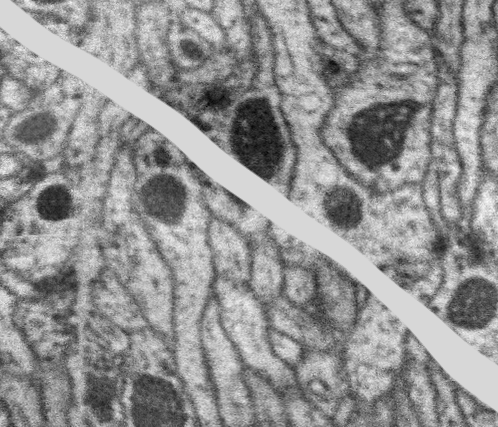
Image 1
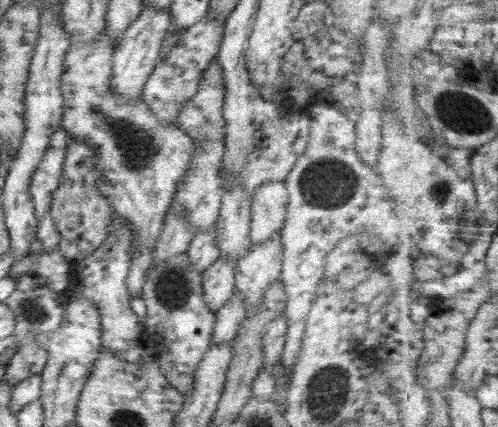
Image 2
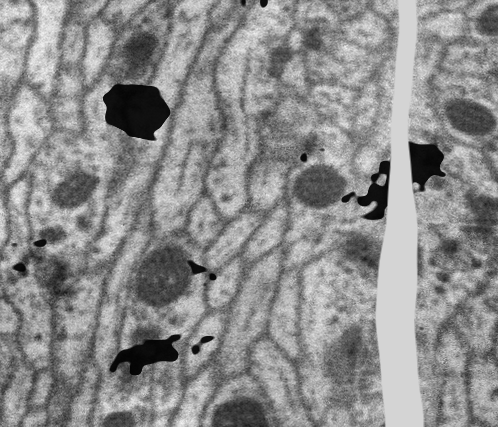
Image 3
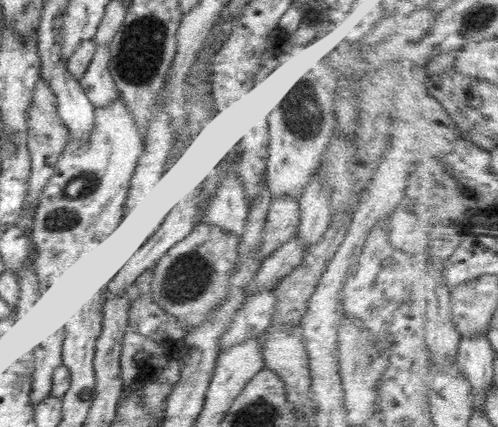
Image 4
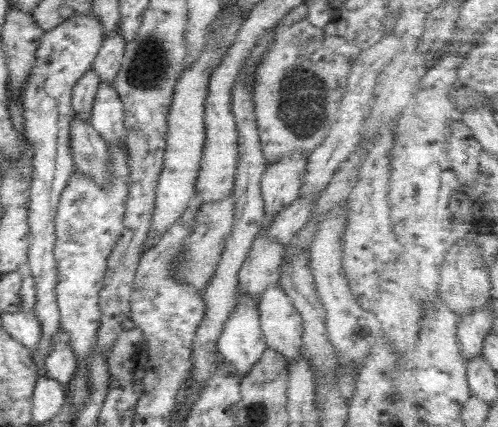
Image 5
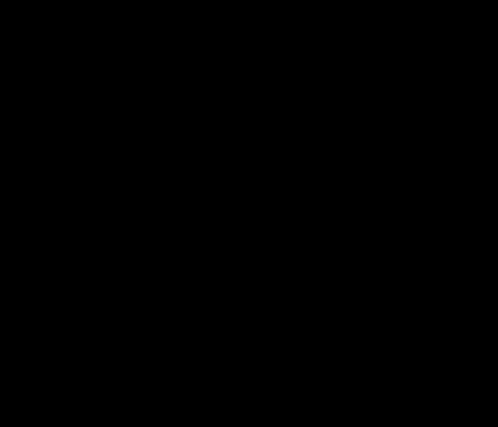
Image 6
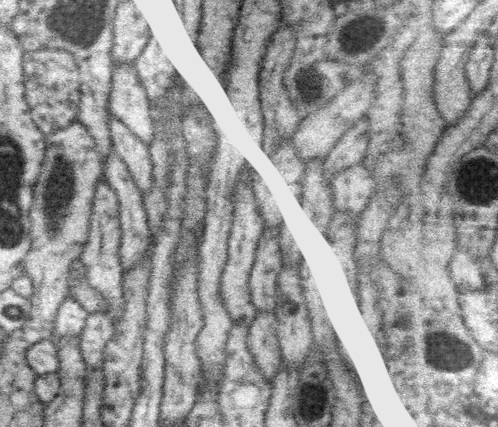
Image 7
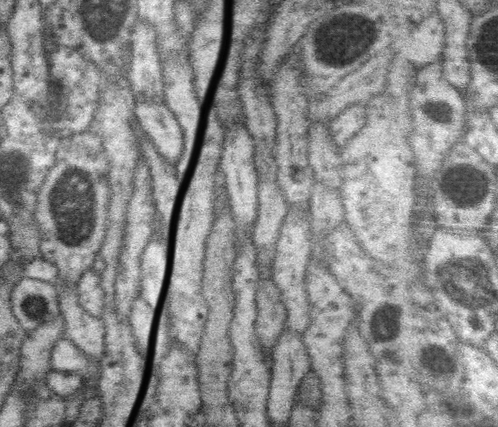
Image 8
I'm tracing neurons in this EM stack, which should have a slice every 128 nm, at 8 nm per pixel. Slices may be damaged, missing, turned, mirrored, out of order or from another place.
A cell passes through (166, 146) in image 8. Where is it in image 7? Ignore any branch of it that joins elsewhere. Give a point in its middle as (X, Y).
(129, 101)

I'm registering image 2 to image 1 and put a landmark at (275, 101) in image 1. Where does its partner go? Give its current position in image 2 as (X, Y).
(233, 111)

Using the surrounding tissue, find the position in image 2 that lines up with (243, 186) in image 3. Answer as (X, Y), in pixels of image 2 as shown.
(250, 186)

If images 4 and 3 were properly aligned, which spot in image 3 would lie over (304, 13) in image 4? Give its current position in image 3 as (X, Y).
(315, 26)

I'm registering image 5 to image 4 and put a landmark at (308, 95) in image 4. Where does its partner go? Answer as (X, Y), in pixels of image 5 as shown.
(311, 96)

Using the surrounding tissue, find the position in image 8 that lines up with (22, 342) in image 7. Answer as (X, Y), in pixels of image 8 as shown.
(36, 337)

